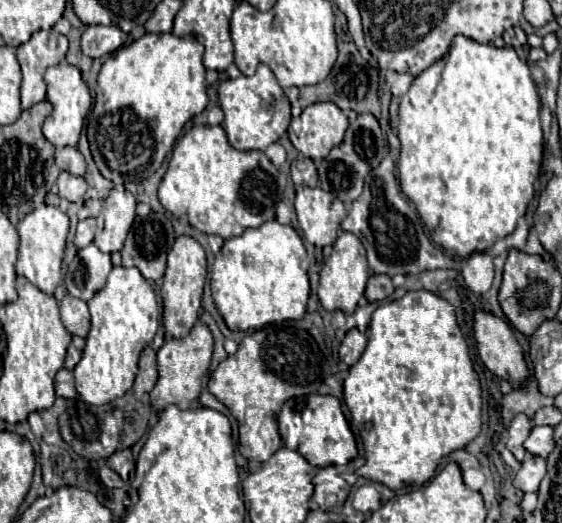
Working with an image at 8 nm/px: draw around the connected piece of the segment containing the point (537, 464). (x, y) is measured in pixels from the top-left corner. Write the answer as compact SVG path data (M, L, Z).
M525 454L525 460L521 462L519 472L515 474L513 486L523 490L523 492L537 492L541 480L545 478L545 458Z

